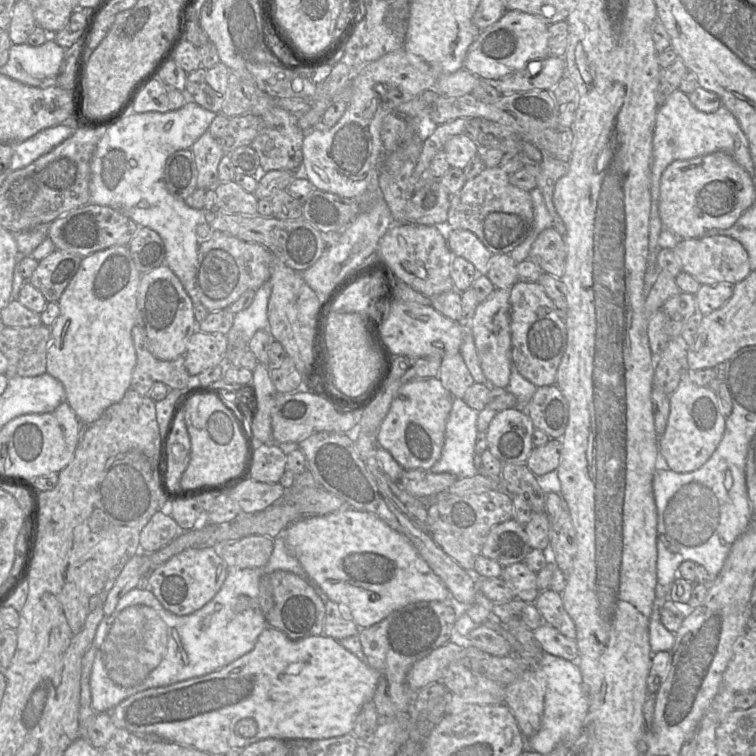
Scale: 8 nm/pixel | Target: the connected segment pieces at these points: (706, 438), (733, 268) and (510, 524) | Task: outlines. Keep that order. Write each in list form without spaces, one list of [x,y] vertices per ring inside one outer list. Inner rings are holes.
[[[685,370],[677,389],[669,395],[669,403],[667,425],[658,441],[656,469],[670,469],[677,473],[695,471],[710,458],[725,430],[726,418],[721,413],[717,394],[708,386],[692,383],[689,370]]]
[[[712,233],[701,238],[680,239],[672,251],[680,259],[682,271],[694,277],[700,285],[721,282],[735,285],[751,272],[747,251],[739,241],[728,236]]]
[[[510,519],[490,530],[481,554],[505,567],[523,562],[531,550],[524,526]]]

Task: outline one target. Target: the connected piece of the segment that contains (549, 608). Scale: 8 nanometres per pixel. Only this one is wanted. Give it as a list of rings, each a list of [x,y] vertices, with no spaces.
[[[548,588],[540,592],[534,604],[541,613],[543,622],[553,626],[565,637],[576,639],[576,626],[564,608],[561,593]]]

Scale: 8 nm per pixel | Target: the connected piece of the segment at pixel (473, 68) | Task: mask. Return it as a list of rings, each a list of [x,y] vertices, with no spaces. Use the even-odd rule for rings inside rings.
[[[506,10],[501,18],[473,41],[464,59],[463,68],[482,80],[497,80],[524,68],[533,59],[549,55],[548,25],[538,16],[518,10]]]

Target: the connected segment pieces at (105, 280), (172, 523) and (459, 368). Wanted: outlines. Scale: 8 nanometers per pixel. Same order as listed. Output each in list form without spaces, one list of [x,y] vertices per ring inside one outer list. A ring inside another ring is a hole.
[[[112,246],[82,259],[78,271],[58,301],[60,315],[51,326],[47,373],[64,386],[66,402],[82,425],[97,421],[108,407],[121,401],[131,388],[132,374],[137,363],[132,329],[137,324],[137,297],[141,276],[128,246]]]
[[[158,511],[140,534],[140,552],[153,553],[162,549],[180,532],[180,527],[172,515],[165,515]]]
[[[460,353],[450,357],[444,357],[441,360],[438,378],[452,396],[459,399],[463,399],[467,389],[475,383]]]

